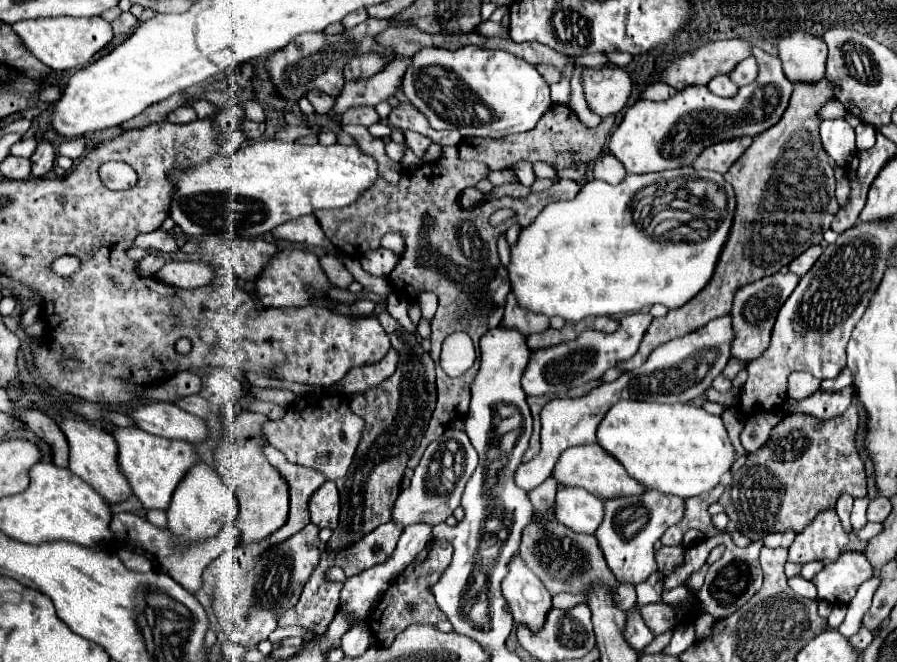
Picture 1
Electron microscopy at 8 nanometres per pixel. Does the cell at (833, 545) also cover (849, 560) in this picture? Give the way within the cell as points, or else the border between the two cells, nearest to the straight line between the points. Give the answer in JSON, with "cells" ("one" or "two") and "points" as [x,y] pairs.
{"cells":"two","points":[[825,564],[830,564],[832,563],[832,561],[836,562],[836,559],[840,556],[840,553],[849,548]]}

